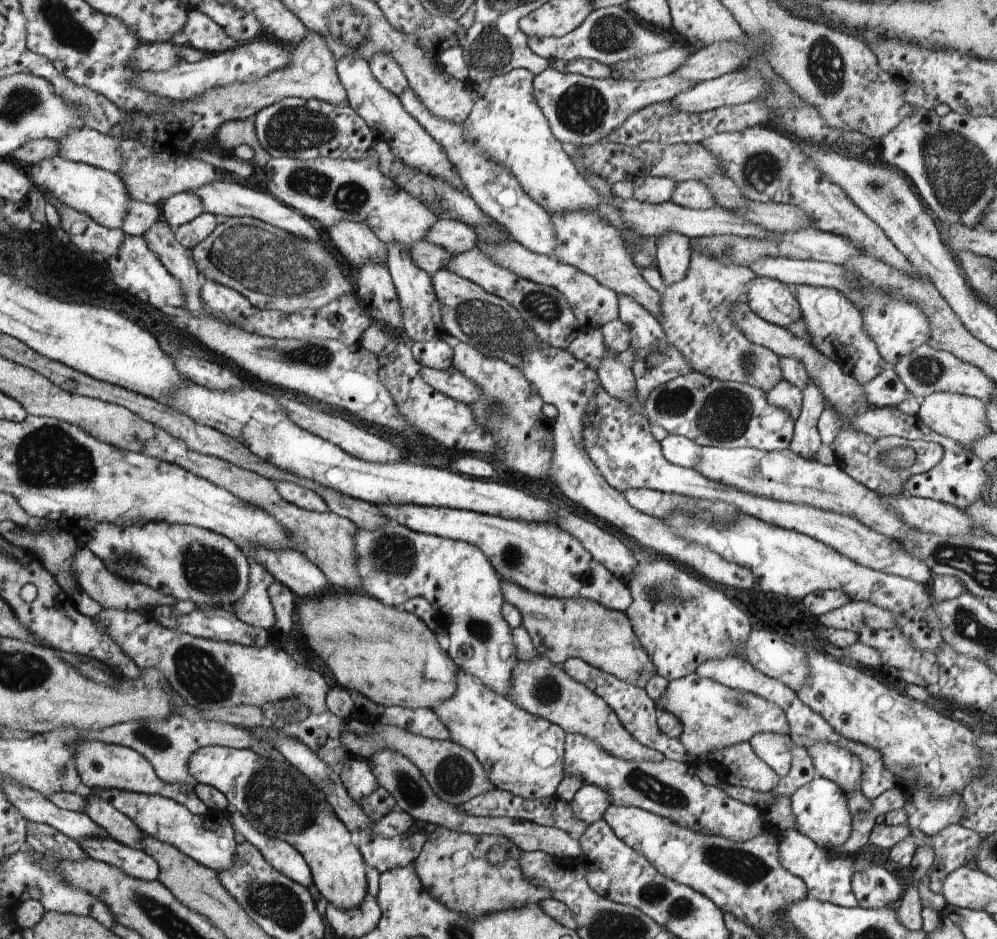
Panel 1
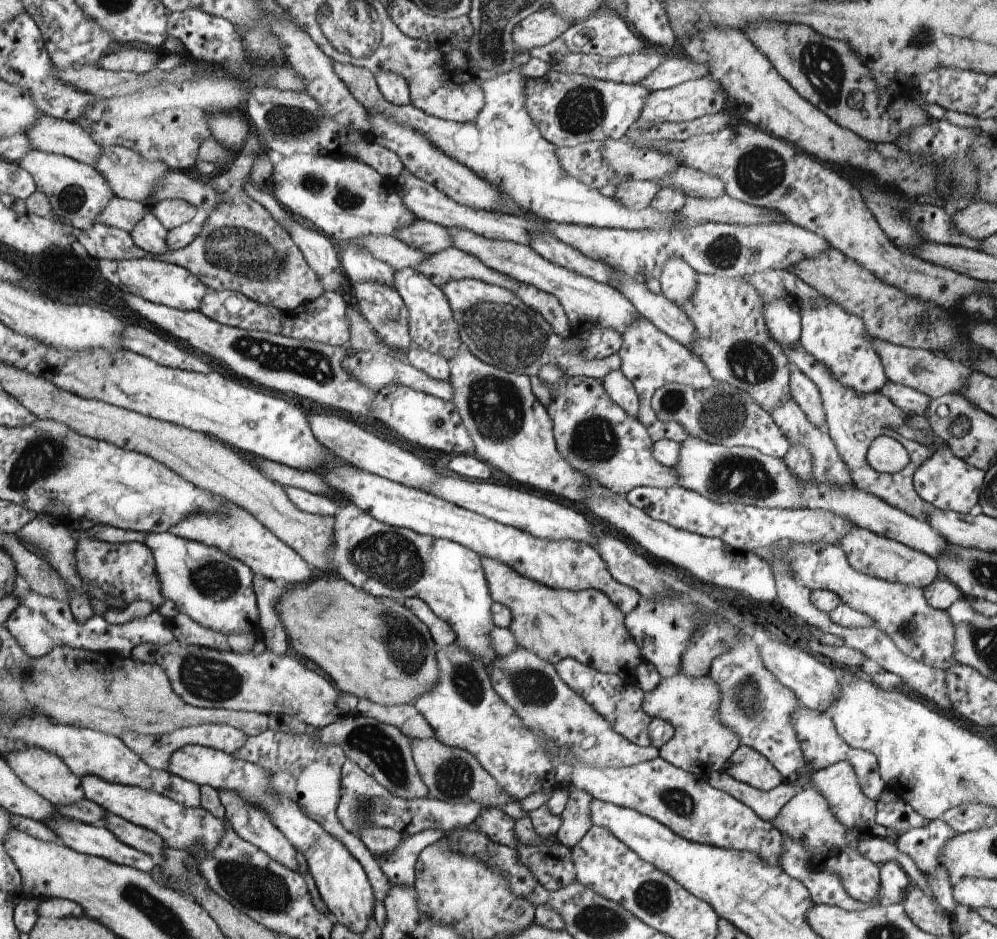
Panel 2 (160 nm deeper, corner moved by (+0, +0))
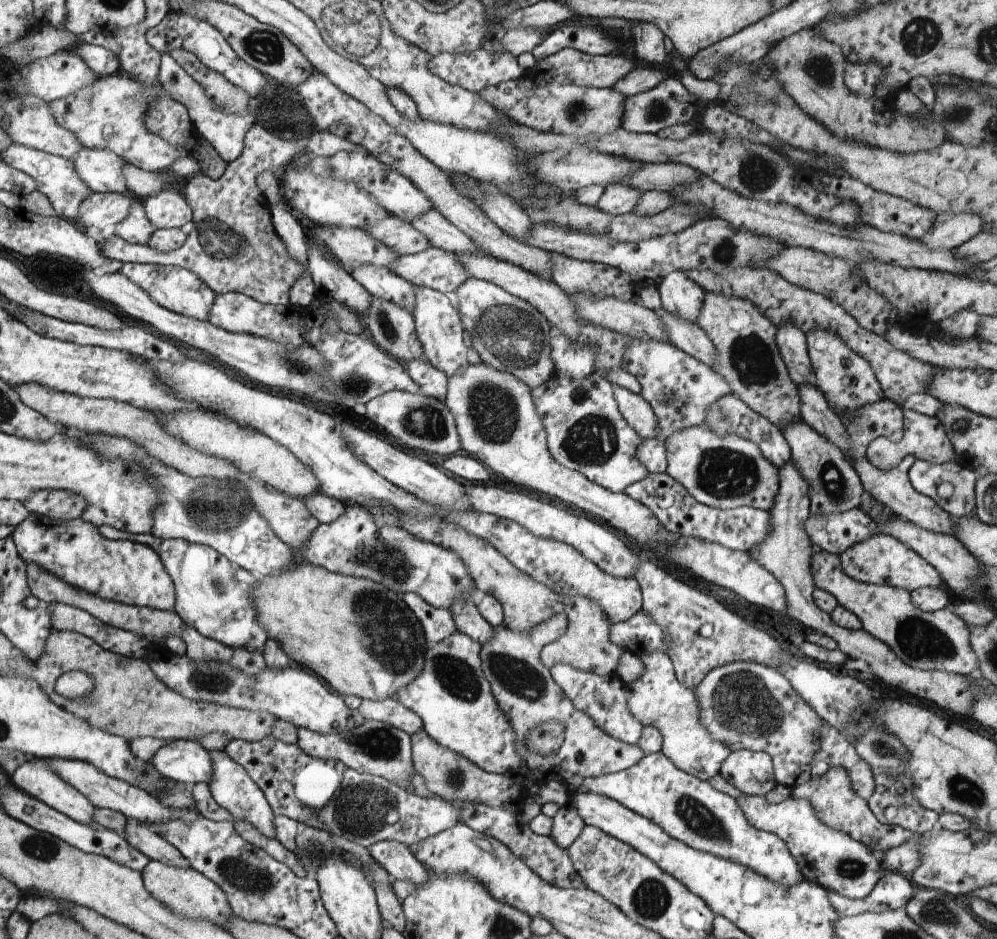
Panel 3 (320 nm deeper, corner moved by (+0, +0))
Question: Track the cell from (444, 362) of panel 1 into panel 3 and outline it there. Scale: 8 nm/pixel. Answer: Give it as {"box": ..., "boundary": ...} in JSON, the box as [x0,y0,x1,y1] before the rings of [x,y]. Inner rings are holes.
{"box":[405,358,448,402],"boundary":[[[413,358],[412,361],[407,361],[405,366],[408,367],[408,374],[413,382],[421,386],[419,390],[423,392],[423,395],[443,402],[447,394],[448,382],[448,376],[443,371],[437,370],[424,358]]]}

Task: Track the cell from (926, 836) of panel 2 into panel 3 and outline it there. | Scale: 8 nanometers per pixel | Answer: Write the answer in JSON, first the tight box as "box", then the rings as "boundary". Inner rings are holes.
{"box":[881,834,919,880],"boundary":[[[916,834],[900,846],[889,848],[883,854],[881,867],[884,870],[899,872],[905,879],[910,880],[911,875],[919,864],[919,843],[916,841]]]}

